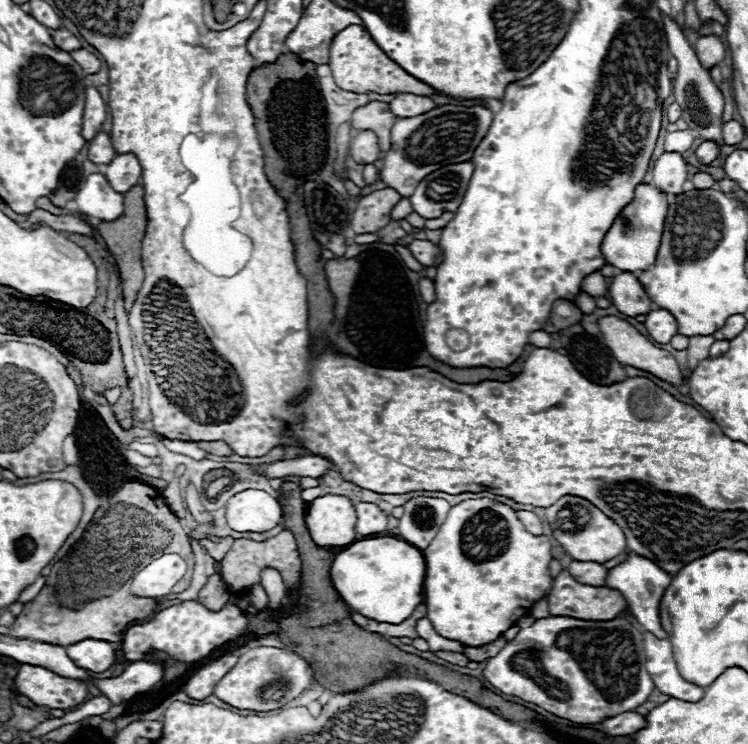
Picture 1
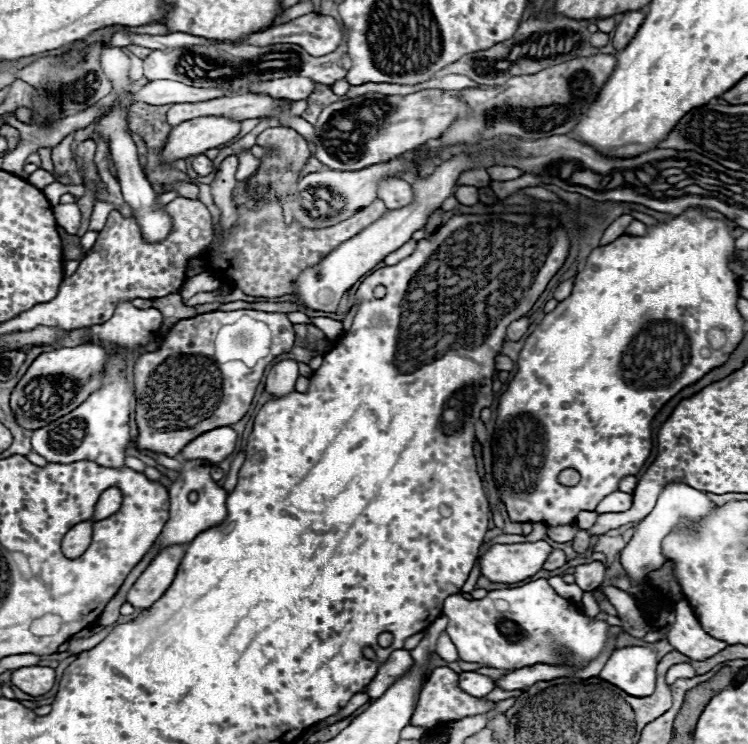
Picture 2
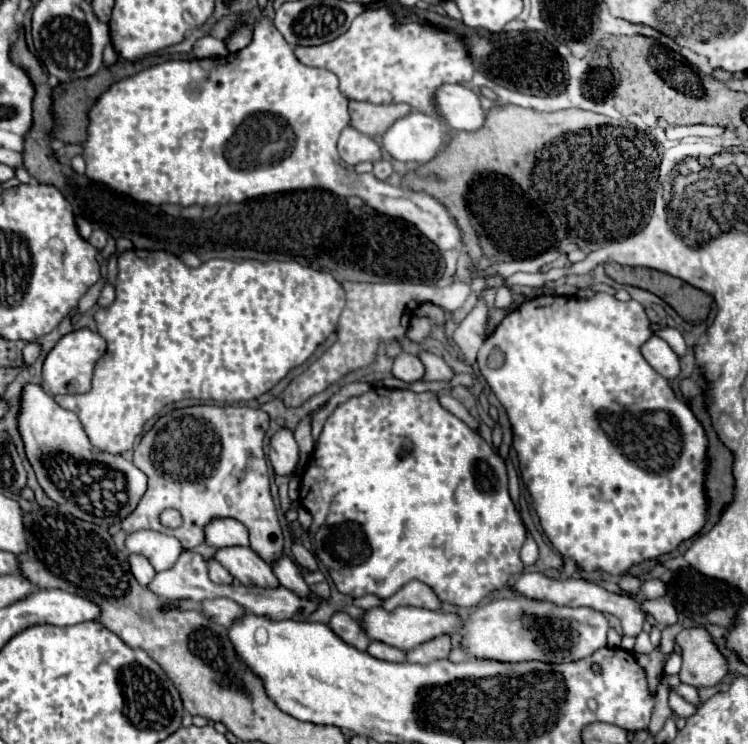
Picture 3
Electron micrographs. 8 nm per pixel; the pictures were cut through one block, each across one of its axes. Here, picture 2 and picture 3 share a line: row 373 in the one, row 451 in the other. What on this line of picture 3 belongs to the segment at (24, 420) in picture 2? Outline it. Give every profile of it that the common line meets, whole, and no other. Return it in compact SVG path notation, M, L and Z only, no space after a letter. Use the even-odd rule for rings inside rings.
M28 384L24 388L18 428L38 484L62 510L68 510L74 518L96 522L104 528L122 524L124 518L136 510L146 492L146 474L122 456L96 450L74 412L60 408L40 386Z

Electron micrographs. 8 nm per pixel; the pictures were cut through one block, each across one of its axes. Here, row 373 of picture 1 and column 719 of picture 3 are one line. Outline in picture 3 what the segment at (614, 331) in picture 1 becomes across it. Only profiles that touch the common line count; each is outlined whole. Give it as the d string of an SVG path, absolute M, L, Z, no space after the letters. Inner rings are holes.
M684 628L676 636L682 646L680 682L714 686L728 674L728 658L718 650L706 628Z

